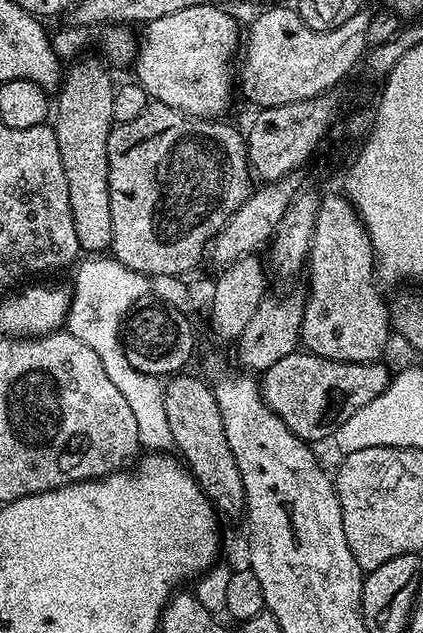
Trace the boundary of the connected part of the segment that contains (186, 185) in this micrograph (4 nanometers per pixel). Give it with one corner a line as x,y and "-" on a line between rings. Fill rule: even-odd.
151,100
146,110
137,119
115,124
108,139
108,195
111,201
112,237
109,252
124,267
137,273
145,273
147,278
156,275
179,276
186,275
189,269
198,265
198,260
208,253
208,246
215,235
228,223
228,219
246,202
252,192
252,170
250,160
246,158
246,138
241,132
237,133
230,125
225,125
222,119
207,119
205,117
190,117
186,113
176,111
164,103

